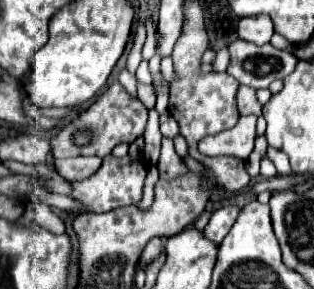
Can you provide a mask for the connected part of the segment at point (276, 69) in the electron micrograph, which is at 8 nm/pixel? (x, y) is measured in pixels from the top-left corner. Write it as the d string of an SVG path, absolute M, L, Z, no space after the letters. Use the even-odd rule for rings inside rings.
M236 39L230 43L228 75L242 85L266 89L272 81L288 77L296 63L298 59L290 51L274 49L270 43L254 45L244 39Z

